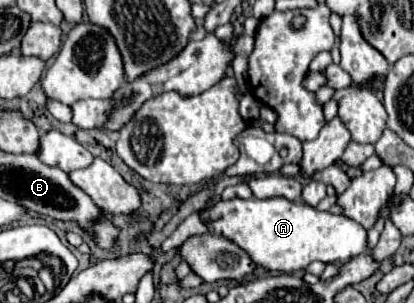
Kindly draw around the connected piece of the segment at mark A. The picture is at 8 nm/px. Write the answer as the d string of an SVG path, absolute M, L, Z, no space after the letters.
M286 198L220 200L212 210L202 212L202 218L208 218L208 226L216 234L236 242L258 266L272 272L304 270L316 260L324 264L346 264L368 252L366 230L356 220L320 212L304 202L290 202Z

